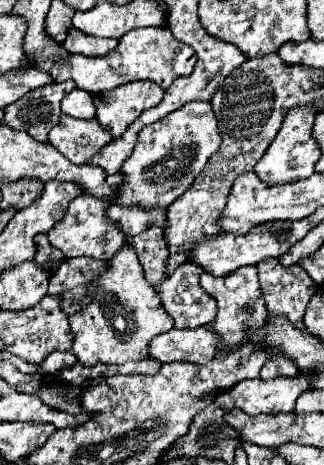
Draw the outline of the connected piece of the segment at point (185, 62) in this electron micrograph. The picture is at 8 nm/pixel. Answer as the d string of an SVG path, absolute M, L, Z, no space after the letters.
M145 27L133 29L119 39L119 45L105 57L83 57L77 55L77 71L71 71L71 77L77 79L77 87L95 95L101 91L113 91L119 85L131 81L155 81L159 87L167 89L177 77L191 75L195 67L195 51L177 41L167 27Z

